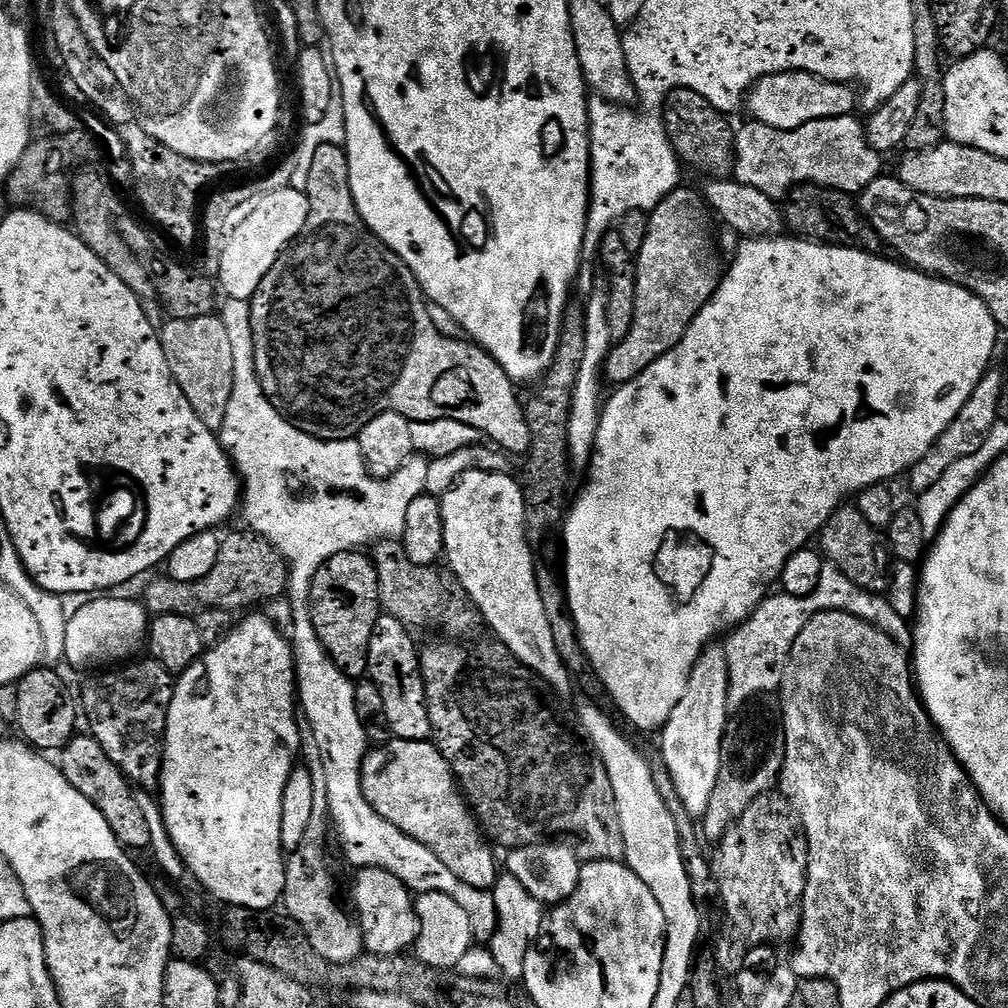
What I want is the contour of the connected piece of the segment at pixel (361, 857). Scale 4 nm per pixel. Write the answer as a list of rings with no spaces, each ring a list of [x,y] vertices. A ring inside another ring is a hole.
[[[319,642],[311,643],[304,648],[304,660],[302,656],[302,679],[298,684],[298,702],[302,707],[303,717],[305,714],[309,722],[312,723],[310,736],[317,740],[318,747],[322,752],[322,763],[326,766],[328,811],[331,821],[334,823],[335,831],[337,828],[340,831],[341,838],[348,843],[344,852],[348,855],[349,862],[353,864],[353,869],[381,868],[390,874],[394,874],[394,878],[401,880],[413,893],[441,892],[450,898],[454,898],[454,902],[458,902],[458,906],[462,906],[462,910],[466,910],[466,914],[470,918],[473,937],[480,942],[491,941],[492,935],[496,932],[497,922],[496,902],[491,891],[483,892],[466,882],[462,882],[454,874],[454,870],[446,867],[433,852],[426,846],[422,846],[422,842],[402,834],[402,830],[398,830],[398,826],[390,826],[390,822],[386,822],[386,818],[382,818],[382,814],[378,814],[374,810],[374,806],[370,806],[370,802],[366,802],[364,791],[360,785],[360,771],[364,765],[364,757],[370,751],[370,743],[368,744],[370,732],[358,714],[356,684],[348,679],[345,672],[338,670],[336,663],[328,657],[328,651]]]

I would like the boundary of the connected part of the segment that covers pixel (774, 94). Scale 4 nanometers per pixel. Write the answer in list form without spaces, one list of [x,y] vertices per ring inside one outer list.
[[[779,72],[773,76],[763,76],[749,90],[746,112],[752,115],[749,117],[755,123],[774,126],[774,130],[798,130],[798,126],[806,126],[806,122],[851,116],[857,111],[856,102],[858,106],[857,89],[847,83],[824,80],[809,72]]]

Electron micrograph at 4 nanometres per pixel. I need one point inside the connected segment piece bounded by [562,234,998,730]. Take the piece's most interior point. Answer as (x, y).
(816, 371)

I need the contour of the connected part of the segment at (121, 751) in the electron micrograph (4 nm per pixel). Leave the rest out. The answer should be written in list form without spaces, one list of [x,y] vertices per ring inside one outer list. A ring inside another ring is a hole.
[[[151,658],[139,660],[93,675],[96,677],[84,688],[82,712],[88,715],[88,724],[92,727],[89,728],[90,735],[99,742],[102,750],[106,750],[110,762],[117,764],[133,785],[141,784],[144,790],[152,790],[157,787],[160,770],[164,766],[164,731],[176,686],[173,673],[165,670],[159,662]]]

